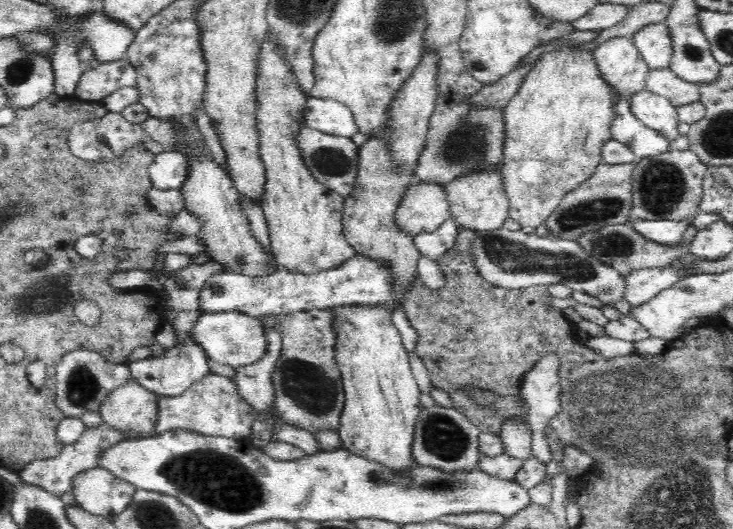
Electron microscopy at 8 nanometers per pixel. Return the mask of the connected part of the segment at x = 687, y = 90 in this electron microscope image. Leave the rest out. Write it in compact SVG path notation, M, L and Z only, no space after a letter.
M669 68L651 70L646 80L646 89L666 97L675 107L698 101L698 88L699 85L680 80Z

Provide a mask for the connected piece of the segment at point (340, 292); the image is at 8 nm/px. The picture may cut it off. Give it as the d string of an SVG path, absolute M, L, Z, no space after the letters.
M356 254L346 265L333 268L328 273L302 275L288 273L279 266L279 272L270 277L250 278L244 275L220 273L209 276L199 292L199 310L206 313L239 312L245 316L257 318L260 315L285 315L296 311L307 311L314 307L328 308L338 306L366 306L378 304L380 301L394 303L396 312L392 316L393 325L399 330L402 344L408 354L416 352L417 332L409 324L404 308L393 298L391 292L390 271L380 267L378 263L364 259Z

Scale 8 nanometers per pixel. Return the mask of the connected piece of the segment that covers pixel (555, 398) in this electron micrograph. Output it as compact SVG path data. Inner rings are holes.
M556 351L546 353L540 360L534 363L534 366L523 376L521 384L522 395L528 404L528 411L525 412L525 418L528 426L532 431L532 450L531 454L542 459L542 461L551 461L552 451L550 451L550 443L546 439L546 426L550 424L550 420L554 416L558 416L558 412L562 411L562 385L560 384L560 366L562 359Z

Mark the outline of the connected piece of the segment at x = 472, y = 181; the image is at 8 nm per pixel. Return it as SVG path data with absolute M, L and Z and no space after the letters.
M485 171L469 175L468 177L456 178L444 187L446 201L450 206L449 218L460 230L473 230L474 233L492 232L504 226L509 217L510 204L506 190L501 181L502 172Z

